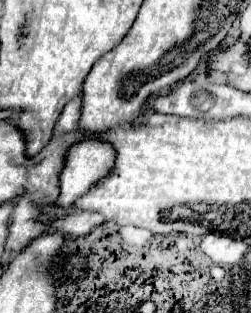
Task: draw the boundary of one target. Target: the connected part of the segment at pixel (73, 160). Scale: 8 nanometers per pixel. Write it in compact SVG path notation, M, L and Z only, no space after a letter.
M86 138L72 146L66 158L66 166L60 174L58 206L70 208L74 198L80 198L90 190L94 182L104 178L114 164L114 148L96 138Z

